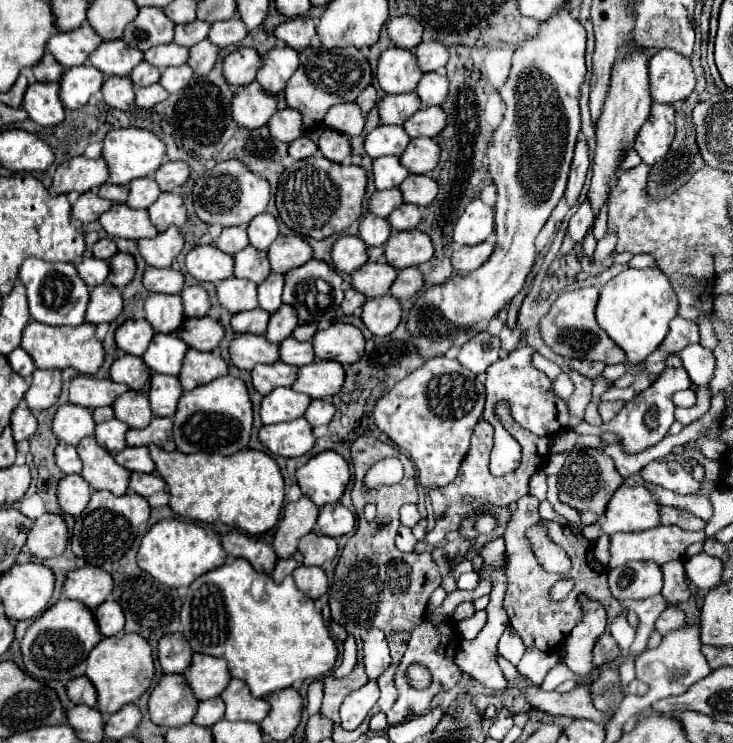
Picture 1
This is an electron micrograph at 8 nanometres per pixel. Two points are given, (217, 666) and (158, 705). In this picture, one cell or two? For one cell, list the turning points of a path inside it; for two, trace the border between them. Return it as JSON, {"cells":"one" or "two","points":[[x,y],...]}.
{"cells":"two","points":[[183,674],[186,681],[193,687],[195,696],[200,701]]}

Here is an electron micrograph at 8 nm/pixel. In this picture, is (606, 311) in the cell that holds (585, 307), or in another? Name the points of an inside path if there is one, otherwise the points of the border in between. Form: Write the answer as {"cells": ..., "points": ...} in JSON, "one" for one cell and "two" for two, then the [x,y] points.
{"cells":"two","points":[[600,295],[597,309],[595,310],[597,324],[605,330],[611,340],[616,342],[618,347],[625,351],[626,363]]}

